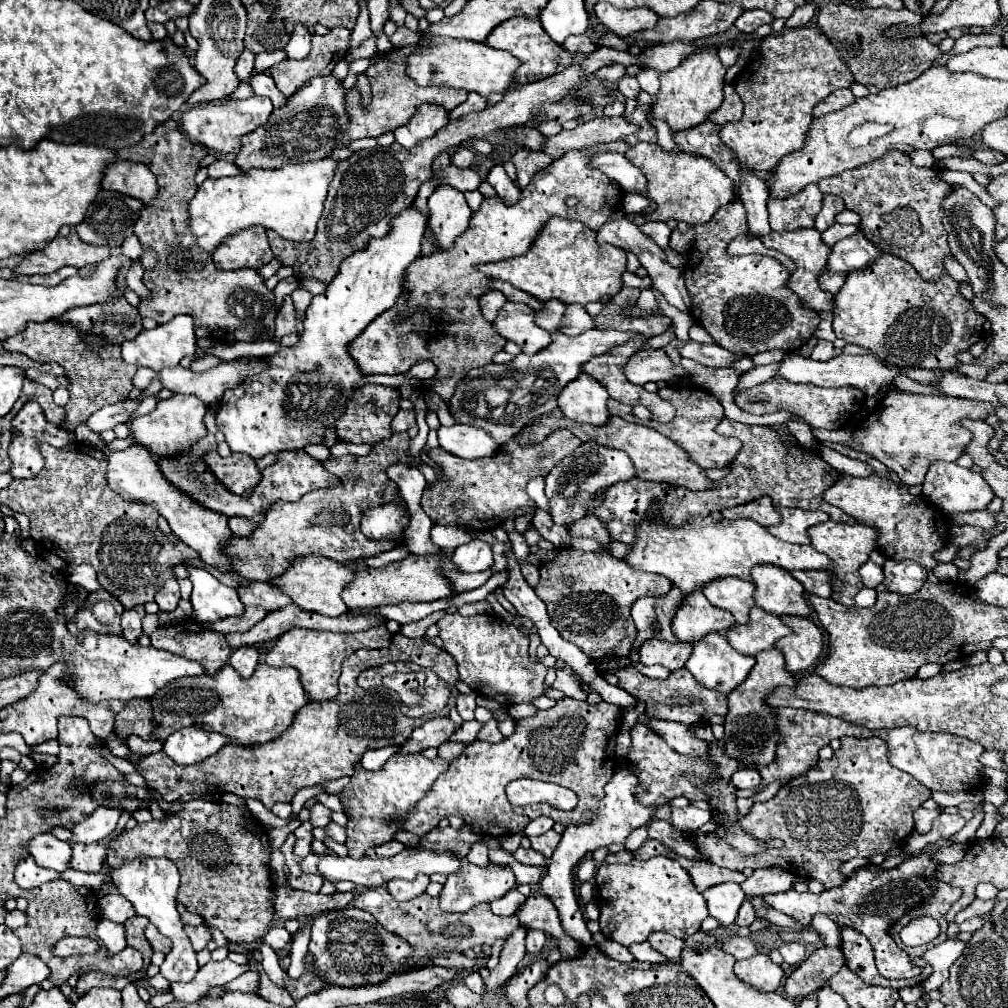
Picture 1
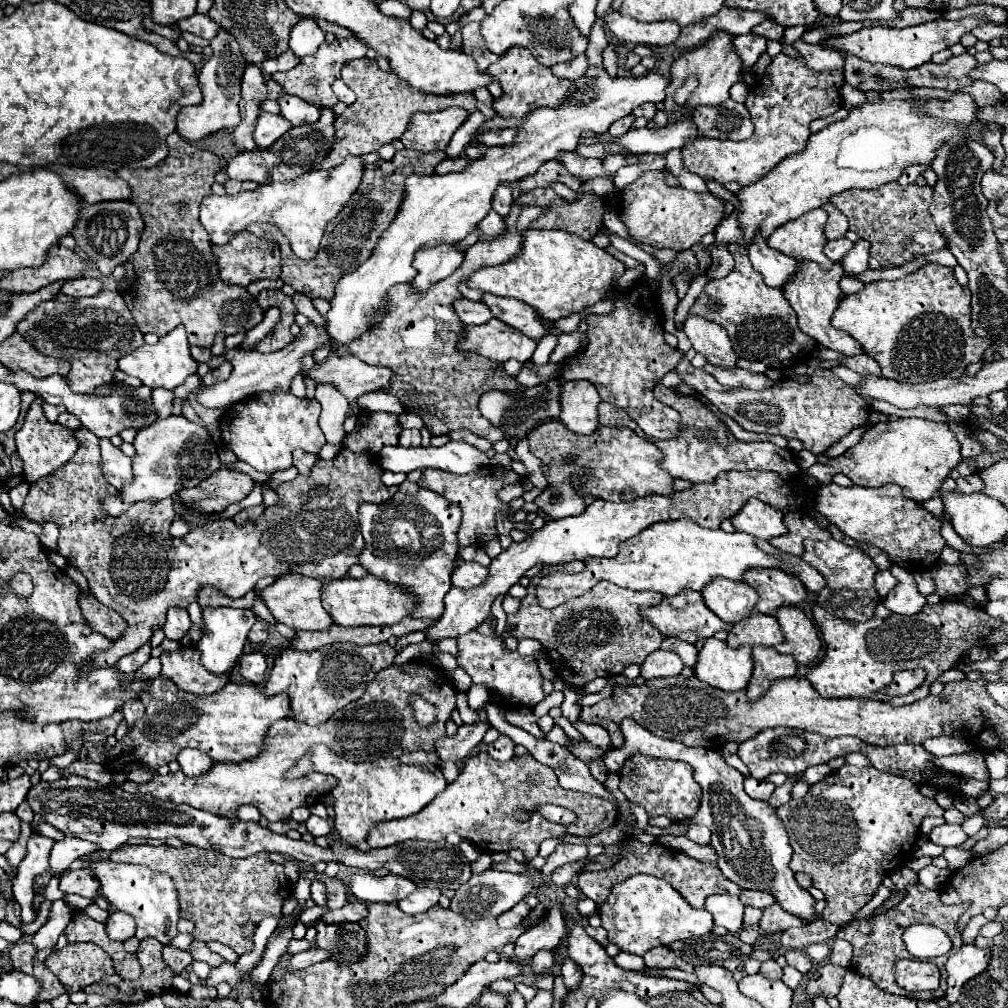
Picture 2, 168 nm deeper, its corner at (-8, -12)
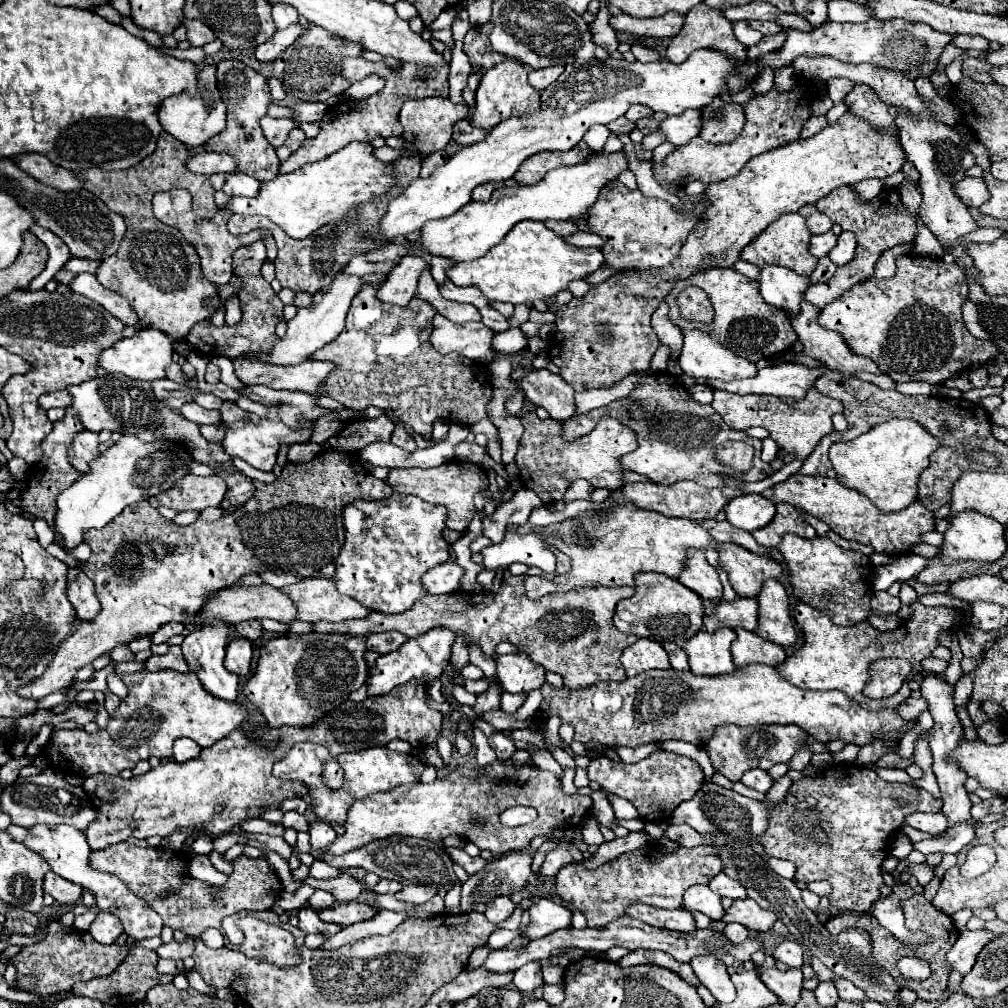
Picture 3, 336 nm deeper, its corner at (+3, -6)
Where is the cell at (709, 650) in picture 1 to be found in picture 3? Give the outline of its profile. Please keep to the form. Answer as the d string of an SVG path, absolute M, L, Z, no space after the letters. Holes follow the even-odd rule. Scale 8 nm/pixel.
M718 629L716 633L700 631L682 645L682 651L688 655L690 671L694 675L724 675L732 673L732 653L730 645L736 639L734 629Z

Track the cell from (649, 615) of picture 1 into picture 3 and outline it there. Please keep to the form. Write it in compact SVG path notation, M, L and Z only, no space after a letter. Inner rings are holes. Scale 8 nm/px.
M664 643L664 649L666 649L668 657L670 657L672 669L676 669L676 671L688 671L688 657L684 655L684 651L676 643Z

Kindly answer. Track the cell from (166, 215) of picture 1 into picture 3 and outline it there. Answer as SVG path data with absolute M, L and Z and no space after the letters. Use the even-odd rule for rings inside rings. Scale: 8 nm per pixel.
M162 131L156 151L136 167L124 171L102 171L96 167L72 171L76 177L80 177L86 191L100 197L104 205L124 217L126 223L126 235L120 249L112 257L100 261L96 271L98 281L126 297L144 325L152 325L176 341L182 341L194 323L210 319L220 303L216 285L204 279L200 271L200 259L194 247L182 237L180 231L156 221L152 215L152 195L156 191L168 191L176 187L186 189L192 195L192 209L198 218L212 219L218 213L214 203L214 187L208 177L190 173L186 169L186 161L190 157L192 151Z

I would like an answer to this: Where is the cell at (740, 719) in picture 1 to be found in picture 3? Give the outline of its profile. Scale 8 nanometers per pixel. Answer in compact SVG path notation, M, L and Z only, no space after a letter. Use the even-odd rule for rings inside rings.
M734 629L734 631L736 641L732 643L732 657L736 667L746 667L750 663L764 663L770 667L778 667L786 659L786 651L776 643L768 643L760 635L746 629Z

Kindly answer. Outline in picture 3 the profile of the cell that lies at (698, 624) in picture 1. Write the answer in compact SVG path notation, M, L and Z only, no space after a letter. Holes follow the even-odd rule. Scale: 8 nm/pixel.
M638 573L634 587L636 587L634 597L622 599L616 605L614 625L618 631L626 635L646 637L658 643L674 641L676 645L684 645L690 637L694 637L702 629L704 607L700 595L680 585L676 579L662 573Z

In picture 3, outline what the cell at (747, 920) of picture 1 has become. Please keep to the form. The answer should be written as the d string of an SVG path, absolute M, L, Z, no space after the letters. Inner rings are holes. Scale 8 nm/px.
M730 923L730 925L724 927L724 935L732 943L742 943L748 937L748 929L744 925L740 925L740 923Z

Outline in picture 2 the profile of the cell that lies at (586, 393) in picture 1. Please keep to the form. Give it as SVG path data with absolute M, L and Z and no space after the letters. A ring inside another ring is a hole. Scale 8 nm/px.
M563 381L561 391L561 421L567 429L571 429L577 435L591 435L599 427L599 411L597 405L601 403L599 393L595 391L593 383L587 381Z

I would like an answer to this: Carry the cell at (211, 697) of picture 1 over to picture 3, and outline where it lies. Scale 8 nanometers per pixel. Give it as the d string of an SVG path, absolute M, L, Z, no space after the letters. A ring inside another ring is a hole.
M142 669L138 673L124 675L122 681L128 687L128 697L120 701L114 717L110 717L104 729L94 733L84 729L54 729L54 735L40 753L54 769L76 773L80 777L96 773L118 775L124 769L132 769L142 759L172 757L172 745L180 737L194 739L200 747L210 747L238 729L248 717L246 707L206 693L192 671L178 673L164 669L150 673L148 669Z

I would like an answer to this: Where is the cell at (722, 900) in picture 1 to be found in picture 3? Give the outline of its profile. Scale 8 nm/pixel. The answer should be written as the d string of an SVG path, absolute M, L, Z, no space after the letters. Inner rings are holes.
M692 885L690 889L686 889L684 905L708 915L714 921L718 921L724 915L724 909L720 905L720 895L714 893L708 885Z

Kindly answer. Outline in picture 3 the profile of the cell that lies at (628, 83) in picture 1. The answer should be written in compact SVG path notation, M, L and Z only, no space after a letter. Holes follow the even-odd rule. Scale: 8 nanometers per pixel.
M632 105L628 111L626 111L626 119L630 119L630 121L638 121L638 119L642 119L642 117L652 117L652 109L648 109L648 107L644 107L644 105Z

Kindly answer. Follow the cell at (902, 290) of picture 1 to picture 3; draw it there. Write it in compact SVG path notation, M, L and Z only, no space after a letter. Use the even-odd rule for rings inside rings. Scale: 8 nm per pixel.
M902 255L896 259L896 275L890 281L864 281L848 289L834 303L826 305L820 311L818 323L826 329L840 333L846 345L862 357L870 357L882 373L894 381L926 381L926 383L944 383L946 379L966 373L974 363L988 363L994 359L1000 349L990 341L976 339L962 321L962 305L968 299L968 279L964 267L958 263L946 265L940 259L920 257L920 255Z

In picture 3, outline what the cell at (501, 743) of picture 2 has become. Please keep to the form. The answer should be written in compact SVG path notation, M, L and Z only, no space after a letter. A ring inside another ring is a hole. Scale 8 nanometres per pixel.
M494 733L492 735L492 739L494 739L494 745L496 745L496 755L498 755L498 759L510 759L512 755L514 755L514 751L516 751L516 745L514 745L514 741L512 739L508 739L506 735L502 735L502 733Z

